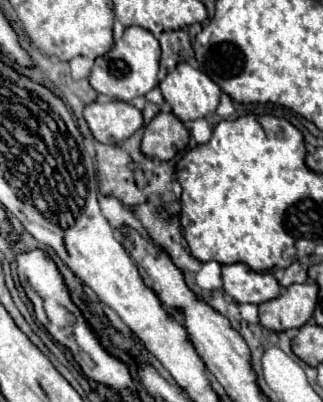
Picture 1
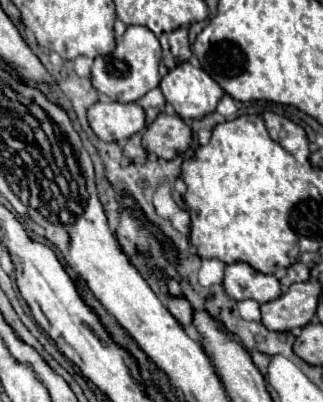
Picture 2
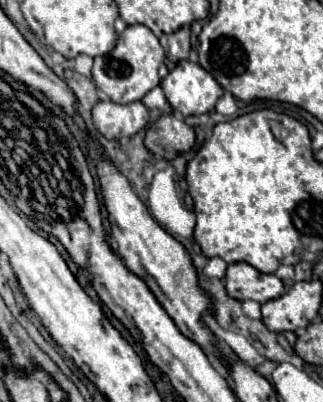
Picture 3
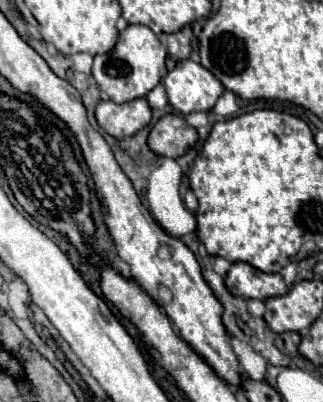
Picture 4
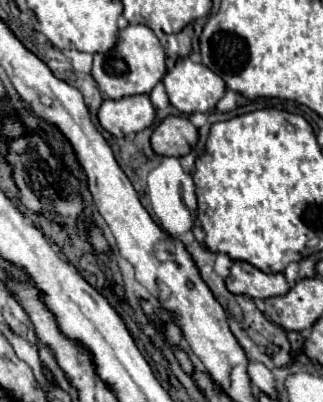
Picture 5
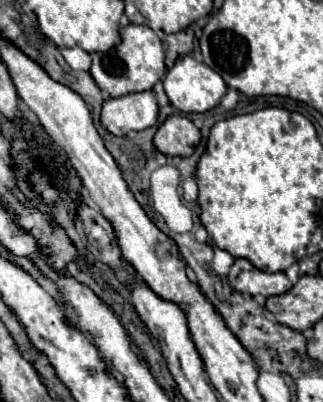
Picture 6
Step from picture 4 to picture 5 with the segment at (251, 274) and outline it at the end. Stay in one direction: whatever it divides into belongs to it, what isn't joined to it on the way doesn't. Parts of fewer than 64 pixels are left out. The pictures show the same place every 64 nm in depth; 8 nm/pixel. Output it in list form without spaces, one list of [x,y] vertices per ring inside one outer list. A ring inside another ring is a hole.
[[[234,262],[226,278],[226,288],[232,294],[244,294],[250,298],[282,296],[290,290],[284,274],[264,274],[248,262]]]

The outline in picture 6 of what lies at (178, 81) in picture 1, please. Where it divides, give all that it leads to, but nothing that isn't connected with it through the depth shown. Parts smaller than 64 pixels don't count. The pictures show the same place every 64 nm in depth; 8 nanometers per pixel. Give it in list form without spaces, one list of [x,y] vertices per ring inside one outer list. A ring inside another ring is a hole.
[[[180,56],[172,70],[164,78],[164,90],[170,98],[170,104],[180,112],[206,112],[220,104],[220,98],[226,94],[228,86],[218,72],[208,68],[204,62],[196,62],[192,56]]]

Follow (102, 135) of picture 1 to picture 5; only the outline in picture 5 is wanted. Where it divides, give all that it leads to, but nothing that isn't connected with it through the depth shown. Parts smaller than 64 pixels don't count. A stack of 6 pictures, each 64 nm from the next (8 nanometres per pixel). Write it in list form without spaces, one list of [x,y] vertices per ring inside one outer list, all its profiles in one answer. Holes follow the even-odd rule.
[[[148,94],[128,96],[124,100],[104,100],[98,110],[98,120],[104,130],[122,138],[148,128],[154,122],[154,106]]]

